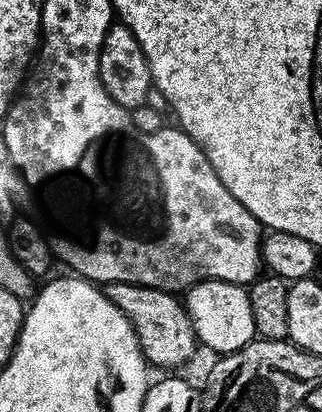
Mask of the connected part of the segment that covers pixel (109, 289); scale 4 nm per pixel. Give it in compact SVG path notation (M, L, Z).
M106 283L102 290L104 296L114 301L114 305L118 305L130 321L136 336L140 338L145 360L153 368L180 367L195 357L198 348L196 331L192 328L188 310L173 292L165 291L163 287L147 287L137 283Z

